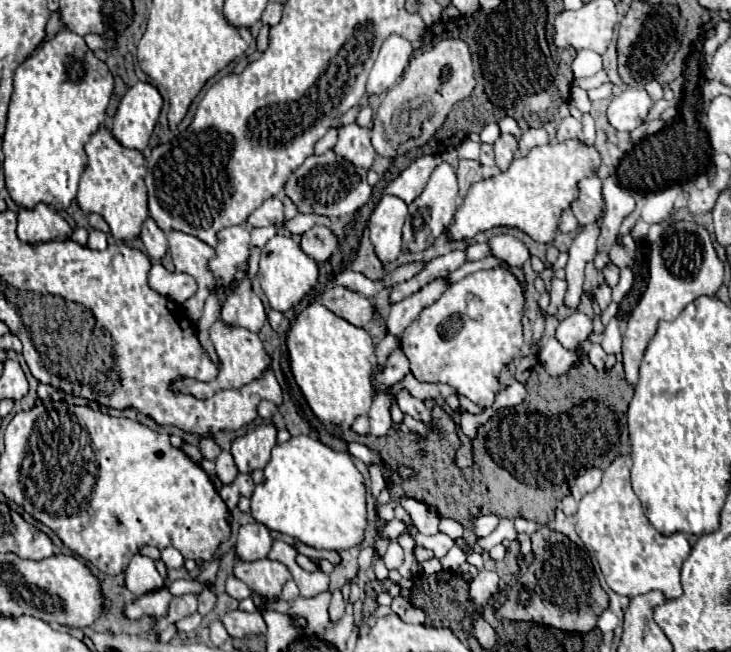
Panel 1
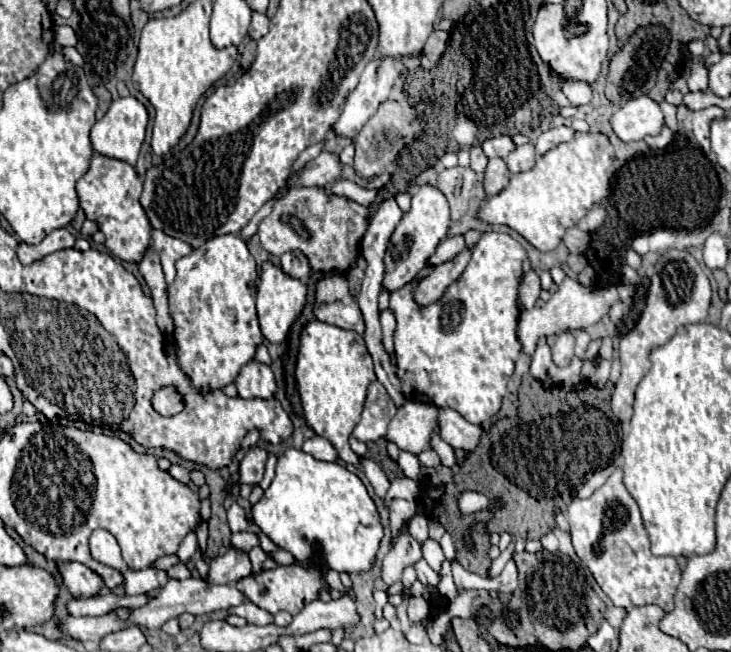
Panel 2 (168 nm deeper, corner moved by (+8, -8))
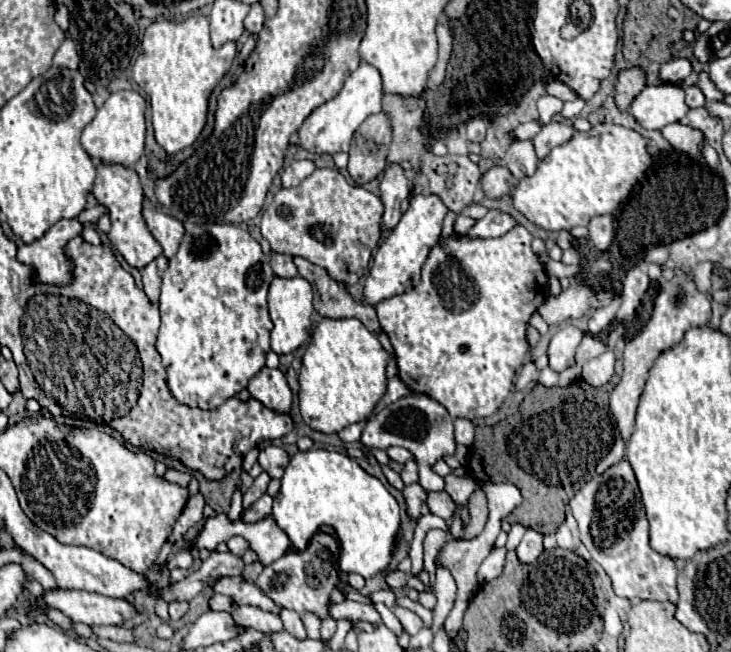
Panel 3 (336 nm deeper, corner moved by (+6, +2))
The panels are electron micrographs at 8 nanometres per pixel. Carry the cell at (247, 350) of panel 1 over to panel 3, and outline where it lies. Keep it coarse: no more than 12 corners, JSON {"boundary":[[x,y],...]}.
{"boundary":[[263,367],[247,391],[287,413],[291,389],[279,369]]}

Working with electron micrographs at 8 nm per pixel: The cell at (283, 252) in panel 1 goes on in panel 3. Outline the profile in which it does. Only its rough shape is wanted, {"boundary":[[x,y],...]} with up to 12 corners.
{"boundary":[[275,277],[271,349],[291,353],[309,337],[313,291],[303,277]]}

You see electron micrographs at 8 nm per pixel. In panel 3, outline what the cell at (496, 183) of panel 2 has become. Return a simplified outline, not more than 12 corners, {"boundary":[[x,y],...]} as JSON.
{"boundary":[[493,165],[481,177],[489,199],[509,195],[515,177],[503,165]]}

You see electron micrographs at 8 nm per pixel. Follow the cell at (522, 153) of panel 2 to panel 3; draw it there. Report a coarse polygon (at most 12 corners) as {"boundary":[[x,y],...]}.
{"boundary":[[513,141],[503,163],[519,179],[539,159],[531,141]]}

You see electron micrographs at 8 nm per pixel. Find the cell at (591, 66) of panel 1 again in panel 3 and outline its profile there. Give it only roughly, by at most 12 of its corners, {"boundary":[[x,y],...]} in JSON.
{"boundary":[[577,95],[565,103],[561,115],[573,119],[583,111],[585,99]]}

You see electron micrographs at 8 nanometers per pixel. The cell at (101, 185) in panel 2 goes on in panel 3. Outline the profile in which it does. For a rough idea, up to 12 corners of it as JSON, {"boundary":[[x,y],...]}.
{"boundary":[[97,165],[93,195],[107,207],[111,245],[145,267],[161,245],[143,213],[139,175]]}

